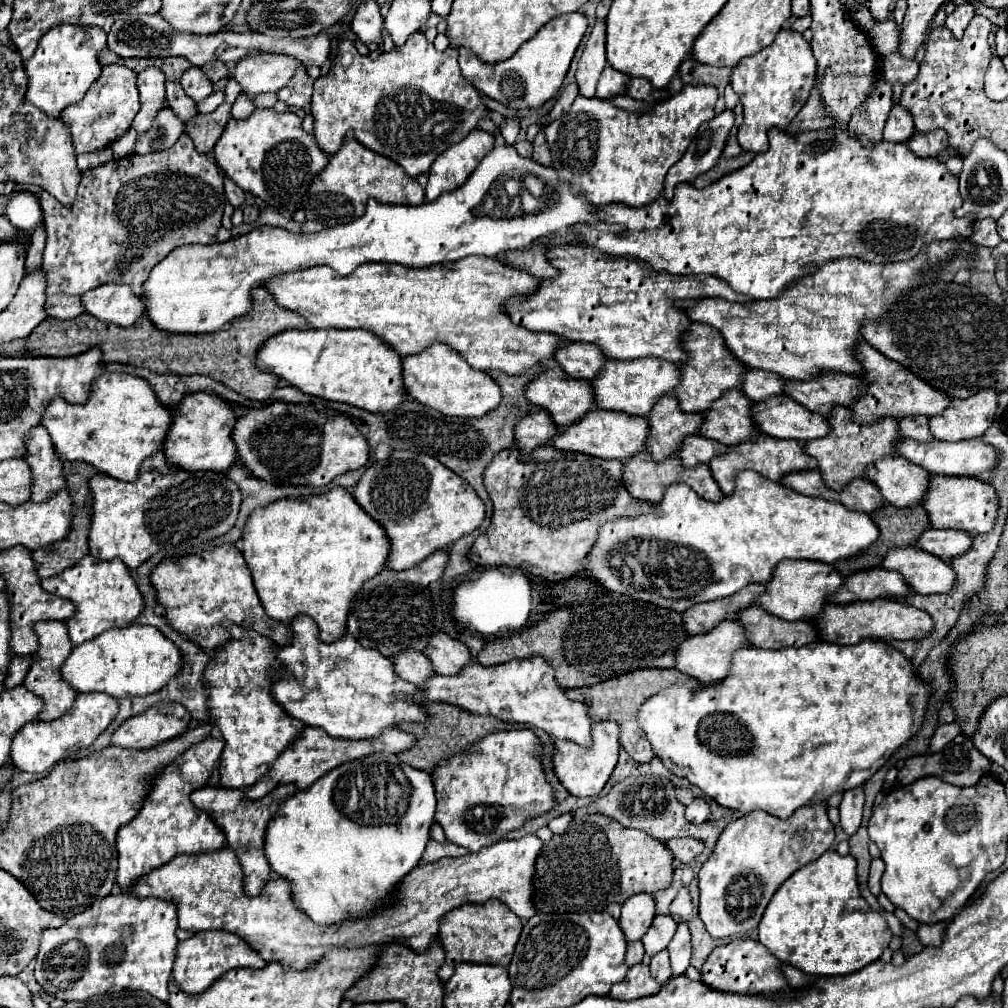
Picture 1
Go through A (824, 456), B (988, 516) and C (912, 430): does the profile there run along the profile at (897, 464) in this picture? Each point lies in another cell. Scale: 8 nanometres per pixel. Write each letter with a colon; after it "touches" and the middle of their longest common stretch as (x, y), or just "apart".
A: touches (877, 461)
B: touches (927, 490)
C: apart

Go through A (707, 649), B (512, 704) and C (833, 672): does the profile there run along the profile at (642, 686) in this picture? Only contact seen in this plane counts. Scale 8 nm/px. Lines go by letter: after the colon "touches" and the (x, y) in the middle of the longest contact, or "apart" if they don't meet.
A: touches (695, 679)
B: touches (579, 701)
C: touches (641, 725)

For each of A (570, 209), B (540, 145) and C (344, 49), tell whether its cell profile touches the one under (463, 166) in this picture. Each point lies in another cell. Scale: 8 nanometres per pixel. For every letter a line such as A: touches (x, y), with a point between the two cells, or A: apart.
A: touches (468, 175)
B: apart
C: touches (450, 146)

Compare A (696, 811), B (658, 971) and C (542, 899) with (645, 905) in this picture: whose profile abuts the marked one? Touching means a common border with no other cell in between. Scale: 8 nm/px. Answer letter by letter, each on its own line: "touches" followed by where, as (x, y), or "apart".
A: apart
B: apart
C: touches (636, 893)

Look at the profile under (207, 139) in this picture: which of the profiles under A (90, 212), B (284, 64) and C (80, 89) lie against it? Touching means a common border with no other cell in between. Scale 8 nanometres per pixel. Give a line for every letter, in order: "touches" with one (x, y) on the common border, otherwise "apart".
A: touches (194, 144)
B: touches (237, 82)
C: apart

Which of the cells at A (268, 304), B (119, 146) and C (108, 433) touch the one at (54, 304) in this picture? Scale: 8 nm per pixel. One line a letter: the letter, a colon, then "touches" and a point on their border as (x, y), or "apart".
A: touches (65, 319)
B: apart
C: apart

